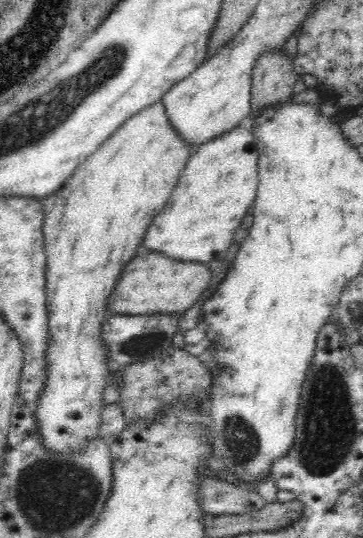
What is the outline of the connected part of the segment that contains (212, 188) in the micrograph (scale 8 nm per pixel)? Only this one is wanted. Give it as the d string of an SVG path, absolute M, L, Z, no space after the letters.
M241 125L202 143L187 159L165 207L154 217L143 245L183 261L221 259L258 190L257 148L252 130Z

